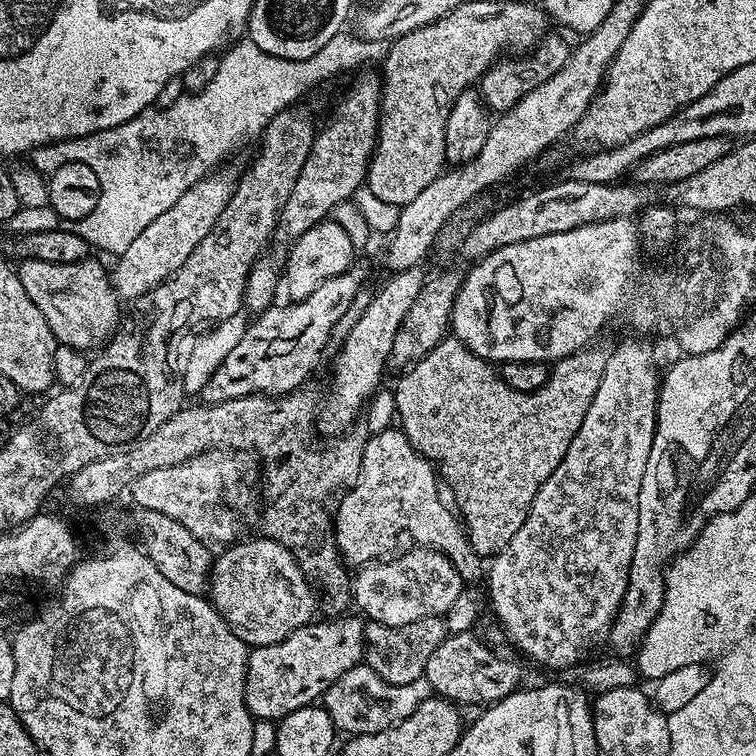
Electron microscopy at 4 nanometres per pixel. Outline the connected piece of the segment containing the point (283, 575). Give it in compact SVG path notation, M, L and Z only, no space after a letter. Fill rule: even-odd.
M259 538L248 540L245 544L233 543L225 547L224 552L215 557L212 562L210 577L210 603L217 614L224 619L230 630L238 634L238 638L248 645L249 649L262 646L274 646L274 642L282 642L290 634L313 623L316 612L316 596L313 585L304 576L295 556L284 545L276 540Z

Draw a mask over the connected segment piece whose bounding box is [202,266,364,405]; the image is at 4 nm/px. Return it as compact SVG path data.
M353 266L322 282L314 294L297 302L288 302L285 308L273 306L259 313L253 319L256 321L245 327L238 346L226 354L226 362L222 362L222 366L214 370L210 382L206 382L203 403L221 404L257 394L275 398L285 392L297 391L303 385L300 383L315 370L316 359L332 336L332 327L351 310L363 280L363 270Z

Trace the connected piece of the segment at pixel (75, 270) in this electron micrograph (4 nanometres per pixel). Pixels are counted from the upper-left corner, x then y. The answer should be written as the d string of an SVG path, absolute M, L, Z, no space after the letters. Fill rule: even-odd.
M95 258L73 264L20 260L16 276L26 289L26 294L30 294L30 302L42 310L42 318L46 318L61 345L88 354L91 348L103 349L117 331L116 319L120 316L122 304L112 288L109 269L103 268Z

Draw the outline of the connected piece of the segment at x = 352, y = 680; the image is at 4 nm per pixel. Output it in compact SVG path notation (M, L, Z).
M361 664L352 667L340 679L340 683L335 683L327 689L322 697L322 704L339 731L346 731L350 736L360 736L380 733L398 722L405 721L431 692L429 682L424 677L404 686L394 686L380 678L367 664Z

